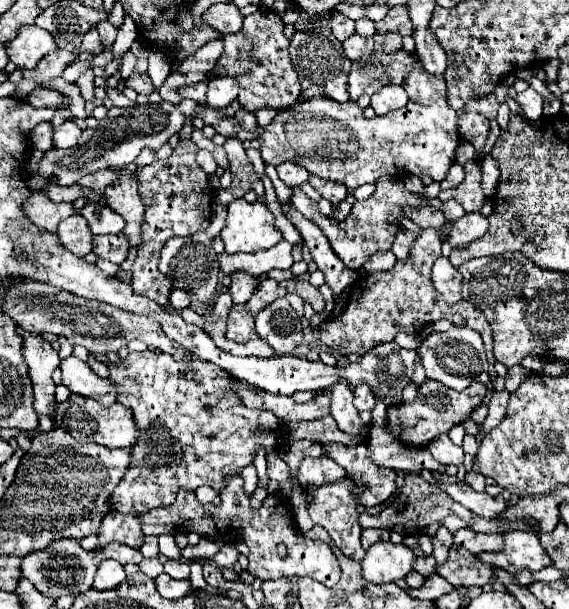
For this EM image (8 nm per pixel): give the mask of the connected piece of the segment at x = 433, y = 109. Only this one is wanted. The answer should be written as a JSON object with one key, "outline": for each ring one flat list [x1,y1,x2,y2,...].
{"outline":[[417,64,415,70,403,80,403,88,409,94,409,102,403,108,373,120,365,118,363,110,355,106,353,100,343,104,335,100,325,100,325,96,303,100,301,104,279,112,271,120,271,124,263,126,259,134,261,156,267,164,273,166,285,160,301,164,309,174,317,174,323,180,337,180,347,188,359,188,367,182,377,182,381,176,397,176,397,174,415,174,419,178,431,176,433,180,441,182,447,176,449,166,455,162,455,150,461,142,457,130,457,114,447,104,445,98,445,78,433,76,425,72,421,64]]}

